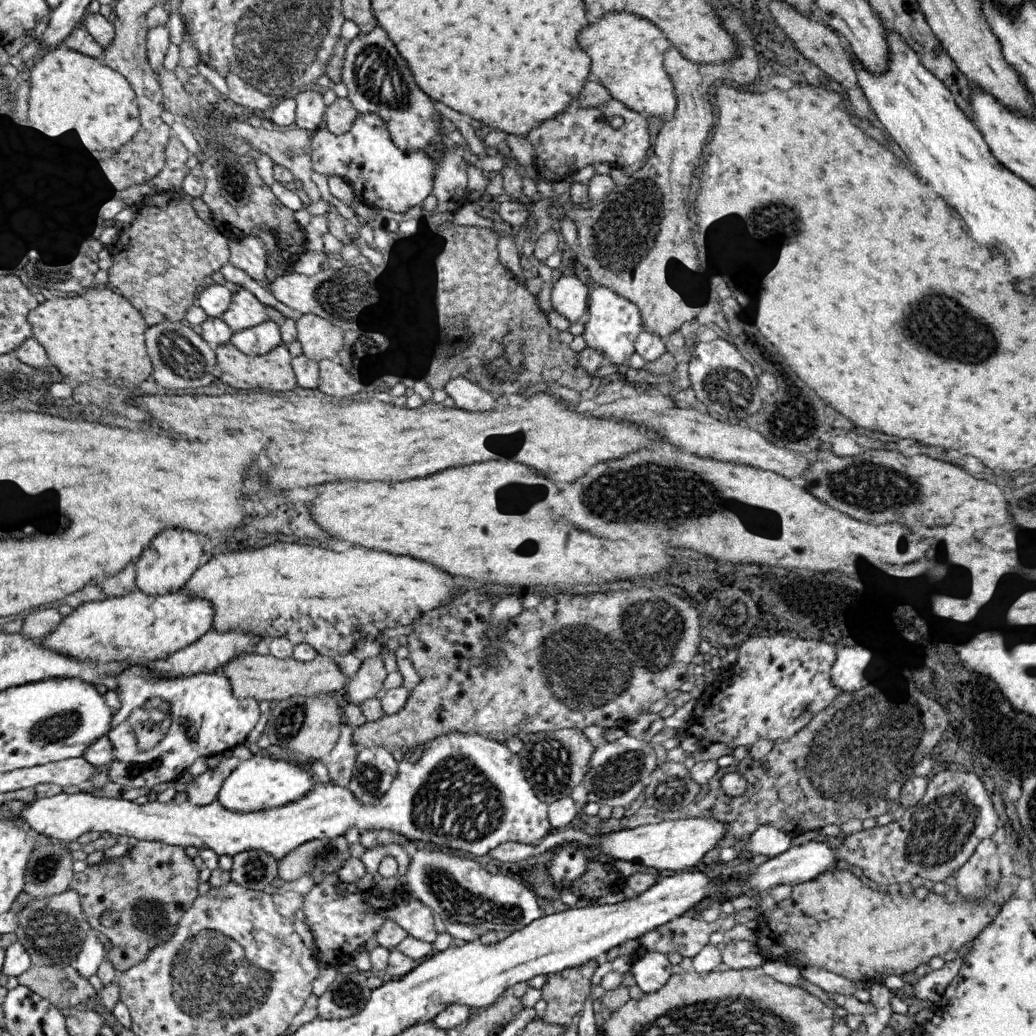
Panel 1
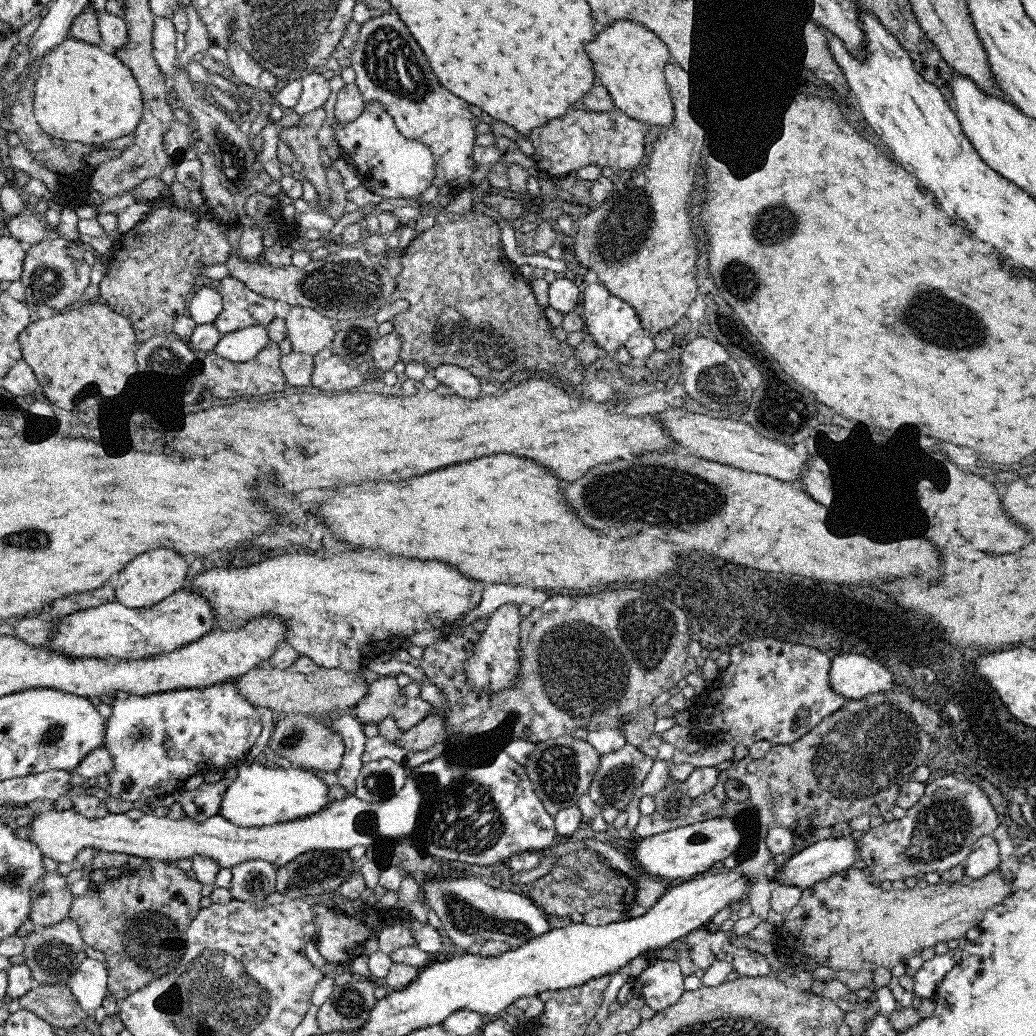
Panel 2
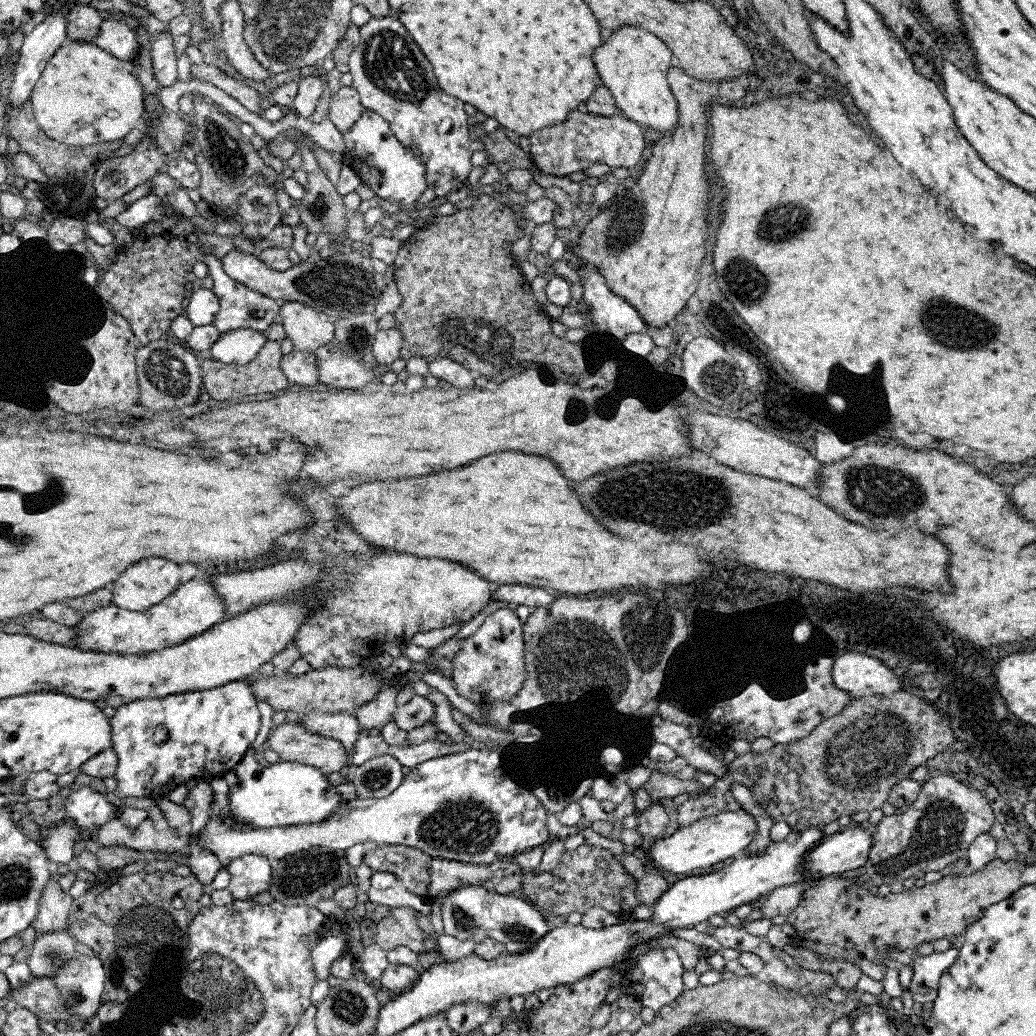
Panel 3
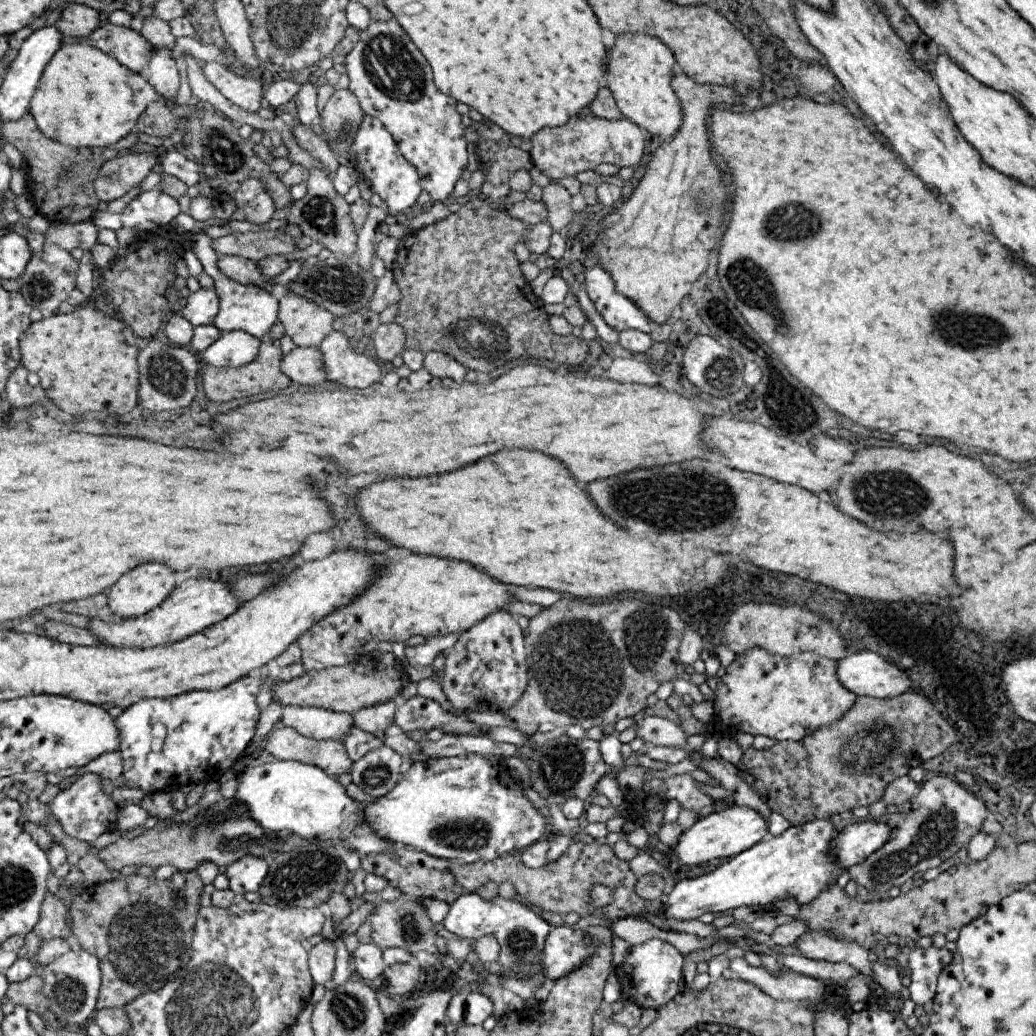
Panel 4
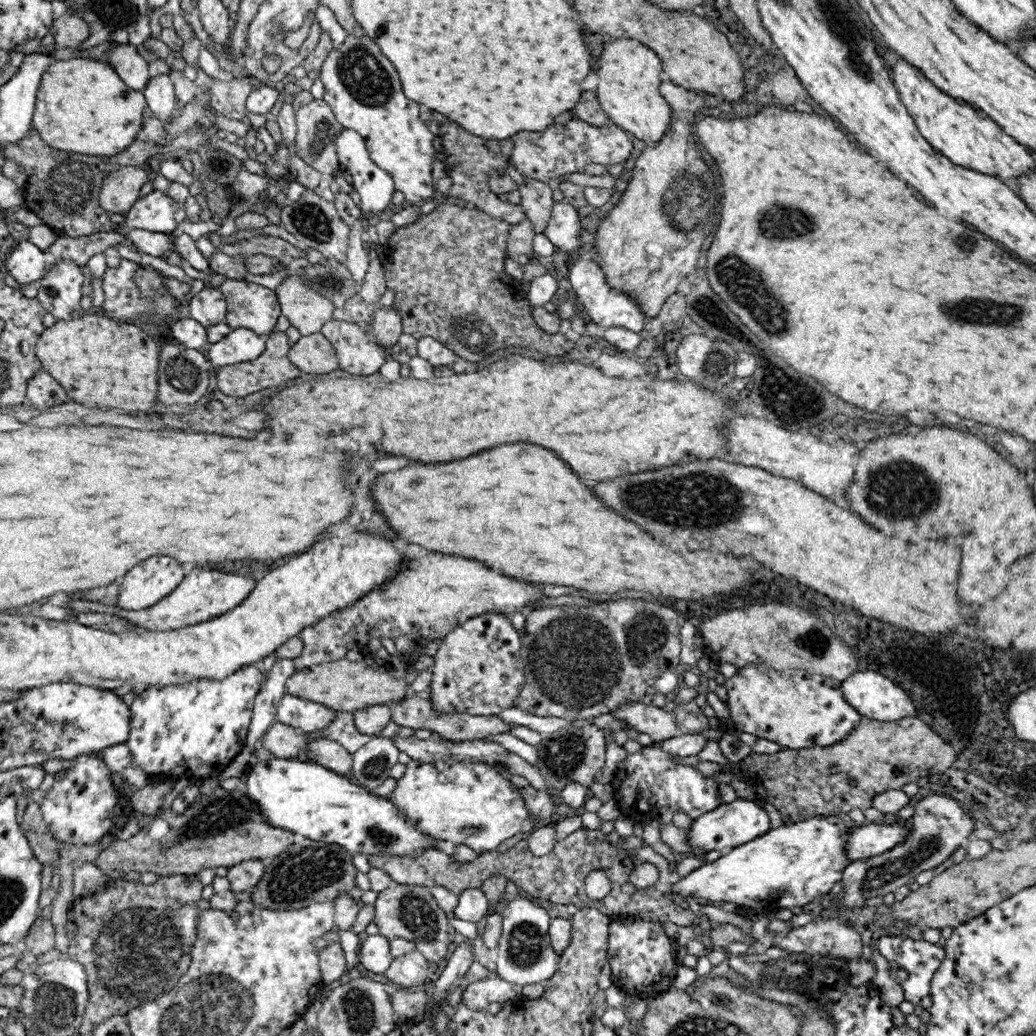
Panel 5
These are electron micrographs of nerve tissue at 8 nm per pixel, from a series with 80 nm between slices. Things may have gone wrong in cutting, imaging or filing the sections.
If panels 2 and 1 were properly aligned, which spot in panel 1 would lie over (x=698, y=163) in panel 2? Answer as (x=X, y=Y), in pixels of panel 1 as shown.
(x=704, y=156)

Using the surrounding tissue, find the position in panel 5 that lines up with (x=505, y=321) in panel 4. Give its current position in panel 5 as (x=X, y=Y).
(x=495, y=317)

